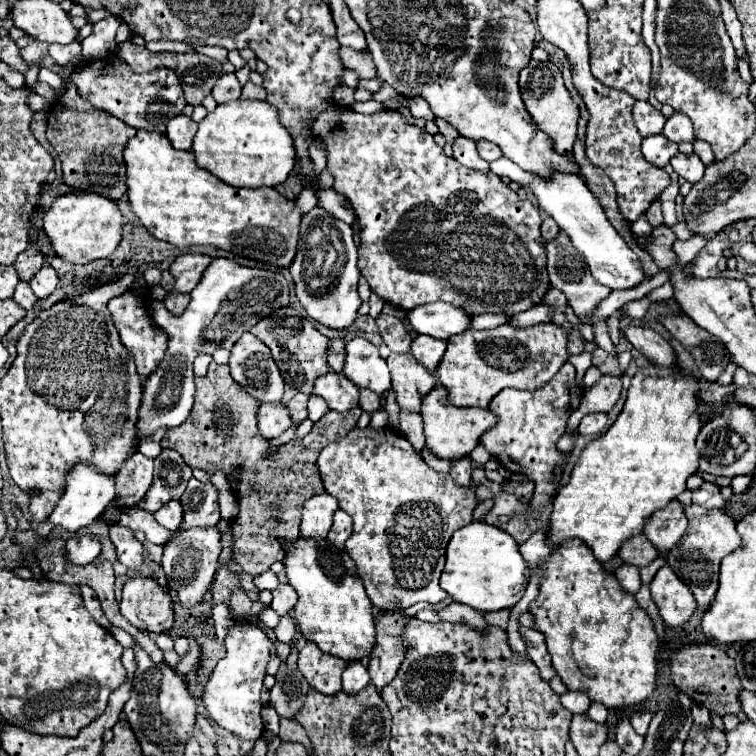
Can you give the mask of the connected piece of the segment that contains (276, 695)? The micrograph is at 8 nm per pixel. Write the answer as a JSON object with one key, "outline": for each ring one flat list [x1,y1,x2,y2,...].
{"outline":[[277,644,277,656,281,658,281,668,275,674,275,686,271,688,271,704,277,708,277,714,281,718,291,718,297,708,305,702,305,696,309,692,309,684,303,678,299,670,291,670,285,666,285,660,289,656,289,644]]}

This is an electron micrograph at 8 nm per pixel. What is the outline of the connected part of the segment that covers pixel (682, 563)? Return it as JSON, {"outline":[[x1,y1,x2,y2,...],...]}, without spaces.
{"outline":[[697,504,685,508,685,516,689,520,689,528,681,542,667,552,669,568,691,588,699,606,709,606,719,588,719,562,741,544,741,536,737,534,735,522,721,510,705,510]]}

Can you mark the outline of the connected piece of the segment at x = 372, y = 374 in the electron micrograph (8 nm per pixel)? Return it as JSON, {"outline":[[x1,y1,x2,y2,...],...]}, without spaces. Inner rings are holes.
{"outline":[[353,338,347,342,347,360,343,374,355,386,367,388,379,396,391,388,387,362,379,356,379,348,365,338]]}

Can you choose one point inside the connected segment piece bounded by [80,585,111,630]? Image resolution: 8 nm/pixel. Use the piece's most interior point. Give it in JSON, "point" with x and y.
{"point":[91,602]}

